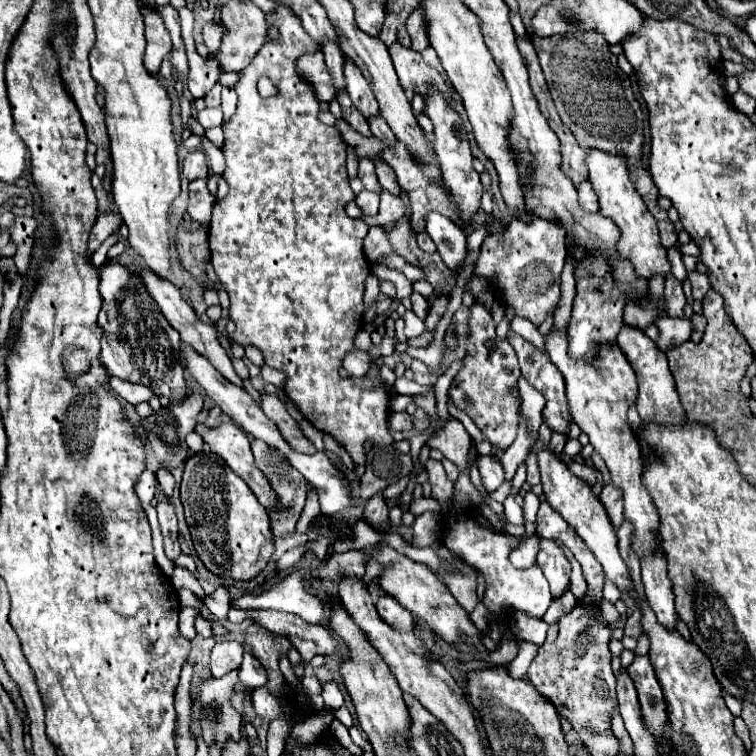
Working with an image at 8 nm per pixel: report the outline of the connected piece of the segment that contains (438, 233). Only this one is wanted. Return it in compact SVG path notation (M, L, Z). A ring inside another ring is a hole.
M429 213L427 215L427 233L437 245L437 251L441 253L445 265L455 271L463 263L467 255L467 235L465 231L455 225L451 219L439 215L439 213Z

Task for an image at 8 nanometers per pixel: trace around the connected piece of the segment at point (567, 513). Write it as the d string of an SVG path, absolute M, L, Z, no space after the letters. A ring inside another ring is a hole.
M541 447L537 453L537 465L541 469L541 485L543 485L543 493L547 503L577 531L577 535L587 543L587 547L591 549L591 553L595 555L595 559L603 565L603 571L607 575L607 579L611 579L621 591L627 591L633 595L633 585L629 579L629 569L623 563L621 555L619 555L617 537L613 533L611 521L605 513L605 507L601 505L601 501L593 495L591 487L581 481L579 477L575 477L567 465L547 447Z

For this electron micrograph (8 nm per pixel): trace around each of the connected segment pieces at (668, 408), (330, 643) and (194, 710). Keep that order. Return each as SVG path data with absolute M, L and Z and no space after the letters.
M623 323L619 335L617 335L617 345L629 359L637 383L639 383L639 397L637 397L637 411L641 415L641 421L653 421L653 423L683 423L685 421L685 411L679 403L677 391L675 391L675 381L667 365L667 355L661 353L655 343L637 327L631 327Z
M229 609L231 623L241 623L245 617L259 621L273 633L285 633L305 661L311 661L315 655L335 655L339 651L339 641L327 627L309 625L293 613L283 613L273 609L255 609L253 613Z
M231 671L219 679L211 677L211 679L203 679L197 683L199 693L191 701L191 721L199 721L201 737L207 745L219 743L223 749L229 739L235 739L235 741L243 739L243 717L241 713L237 713L237 709L231 703L235 683L237 683L237 671Z

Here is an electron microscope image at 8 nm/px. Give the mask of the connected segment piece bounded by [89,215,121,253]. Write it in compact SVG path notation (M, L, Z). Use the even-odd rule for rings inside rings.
M99 215L89 235L89 251L95 253L101 247L101 243L109 235L113 235L115 229L119 229L119 225L121 225L121 215Z

